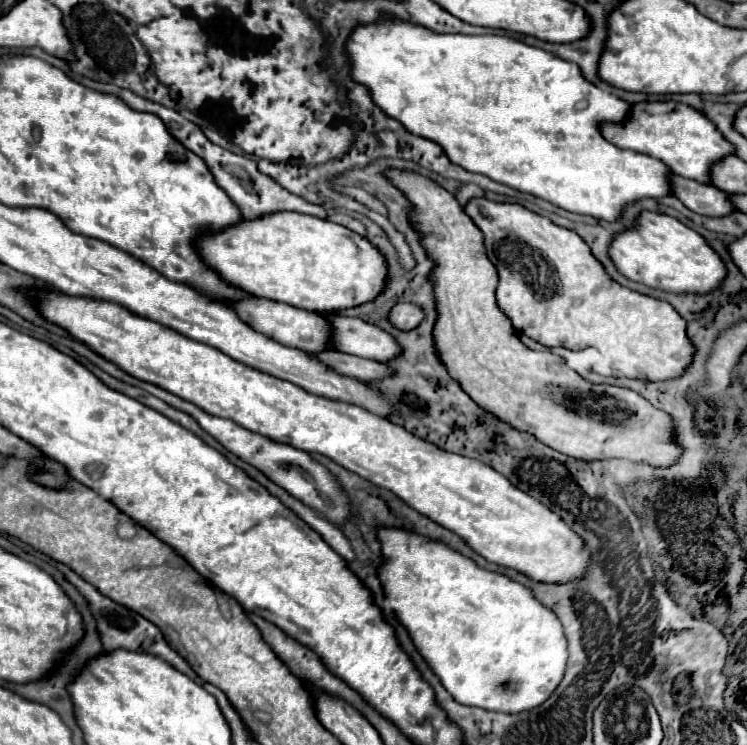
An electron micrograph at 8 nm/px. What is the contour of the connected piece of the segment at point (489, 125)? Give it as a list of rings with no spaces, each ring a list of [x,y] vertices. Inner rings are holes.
[[[387,20],[387,22],[379,22],[379,24],[369,24],[369,26],[357,26],[347,42],[347,52],[351,56],[351,64],[353,64],[353,70],[351,70],[351,76],[365,84],[375,100],[375,104],[385,112],[385,114],[391,114],[395,120],[399,120],[409,132],[417,134],[417,136],[423,136],[423,138],[431,138],[433,142],[441,144],[441,148],[447,152],[447,158],[453,162],[453,164],[459,164],[461,168],[467,168],[469,172],[477,172],[477,174],[483,174],[483,176],[489,176],[491,180],[495,182],[503,182],[507,184],[509,188],[515,188],[519,192],[527,192],[527,194],[533,194],[537,198],[543,198],[567,212],[575,212],[575,214],[585,214],[585,216],[593,216],[597,220],[605,220],[605,222],[615,222],[619,220],[619,216],[623,216],[625,208],[643,200],[643,198],[653,198],[653,200],[659,200],[659,198],[665,198],[665,196],[673,196],[671,192],[671,182],[669,182],[669,176],[671,176],[671,170],[647,156],[647,154],[637,154],[637,152],[631,152],[631,150],[621,150],[617,148],[615,144],[611,144],[609,140],[603,138],[601,134],[601,126],[603,124],[621,124],[629,118],[631,114],[631,104],[597,88],[595,84],[583,80],[583,74],[579,72],[579,66],[573,64],[573,62],[565,62],[565,60],[559,60],[557,56],[551,56],[549,52],[545,50],[539,50],[539,48],[533,48],[533,46],[527,46],[519,40],[513,40],[513,38],[507,38],[507,36],[463,36],[463,34],[437,34],[437,32],[431,32],[423,26],[415,26],[411,22],[399,22],[399,20]]]

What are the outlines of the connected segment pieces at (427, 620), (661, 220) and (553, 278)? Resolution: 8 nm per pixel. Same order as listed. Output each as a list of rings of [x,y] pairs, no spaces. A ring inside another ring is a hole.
[[[379,530],[379,542],[387,558],[379,574],[387,602],[409,630],[421,656],[459,704],[519,714],[541,706],[555,692],[567,668],[567,640],[559,618],[539,604],[529,588],[503,574],[479,568],[471,558],[441,542],[405,530]]]
[[[643,212],[635,230],[627,230],[613,240],[611,258],[617,270],[629,280],[671,294],[705,296],[715,292],[727,276],[723,260],[707,240],[667,214]]]
[[[487,198],[469,200],[465,212],[485,236],[487,256],[499,272],[497,304],[511,318],[519,334],[525,334],[549,348],[561,346],[573,352],[585,348],[599,350],[605,364],[593,370],[601,376],[643,380],[647,378],[651,382],[665,382],[687,372],[697,348],[687,336],[685,320],[673,310],[671,304],[643,296],[617,284],[605,272],[603,264],[595,256],[591,256],[591,248],[583,244],[577,232],[561,228],[549,218],[533,214],[519,204],[497,204]]]

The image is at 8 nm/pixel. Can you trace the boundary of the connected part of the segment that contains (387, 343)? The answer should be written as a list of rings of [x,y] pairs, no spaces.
[[[325,316],[333,326],[335,348],[345,354],[361,356],[375,362],[389,362],[401,354],[399,342],[379,326],[373,326],[361,318]]]

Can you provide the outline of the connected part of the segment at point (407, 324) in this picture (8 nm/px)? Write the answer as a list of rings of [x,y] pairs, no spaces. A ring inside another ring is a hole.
[[[397,304],[391,310],[391,322],[399,330],[417,328],[423,322],[423,316],[425,316],[425,312],[417,304]]]

